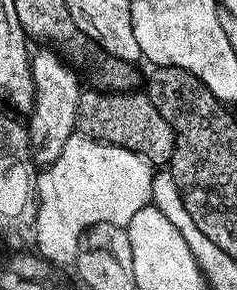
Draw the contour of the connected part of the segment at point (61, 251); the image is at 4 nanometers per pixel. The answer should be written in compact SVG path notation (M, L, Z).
M75 132L70 135L62 154L53 163L39 171L36 188L40 199L36 217L35 249L45 263L71 267L78 256L80 239L84 231L94 224L118 224L127 227L131 218L140 209L147 207L152 200L152 175L154 167L151 160L133 150L112 146L108 142L95 142L85 134Z

